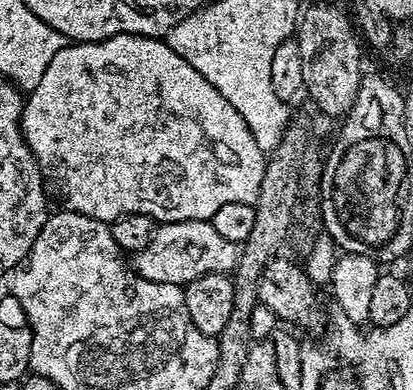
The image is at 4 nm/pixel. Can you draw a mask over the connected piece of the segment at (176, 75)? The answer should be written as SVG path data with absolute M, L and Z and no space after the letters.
M121 32L105 41L83 41L69 43L65 49L55 55L55 59L48 64L38 85L28 90L21 106L21 134L25 136L27 147L33 152L37 167L41 172L42 182L47 186L48 192L53 193L62 201L64 208L70 213L82 213L87 217L94 217L106 223L112 223L126 213L142 213L152 217L154 222L167 221L212 221L215 211L223 207L223 203L247 203L253 205L259 195L259 187L263 183L266 154L255 143L247 123L219 95L219 91L191 63L187 63L184 52L172 49L168 40L158 39L152 35L136 37Z

